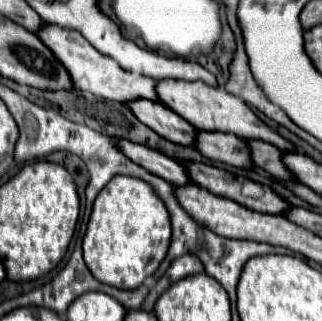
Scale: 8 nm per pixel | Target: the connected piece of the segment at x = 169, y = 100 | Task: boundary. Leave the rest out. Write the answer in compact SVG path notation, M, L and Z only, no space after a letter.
M165 79L159 81L157 91L161 91L161 99L165 99L165 107L173 109L175 113L179 113L183 119L187 119L191 125L195 125L199 131L221 131L221 133L233 133L241 139L261 139L265 143L271 143L275 147L279 147L283 153L287 151L295 151L293 143L287 141L285 137L281 137L277 131L273 131L271 127L267 127L241 99L237 99L235 95L227 93L225 87L209 87L201 81L189 83L189 81L173 81L173 79Z

